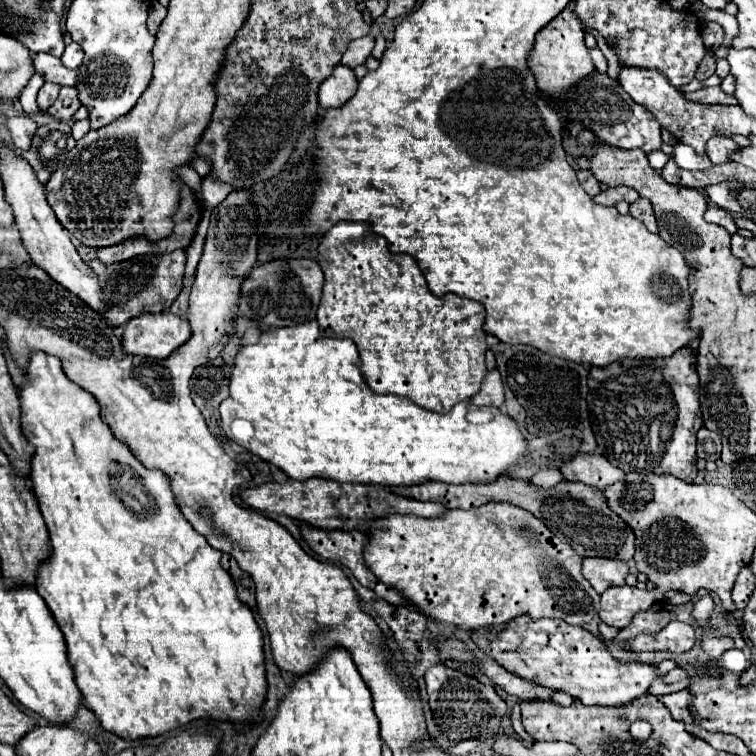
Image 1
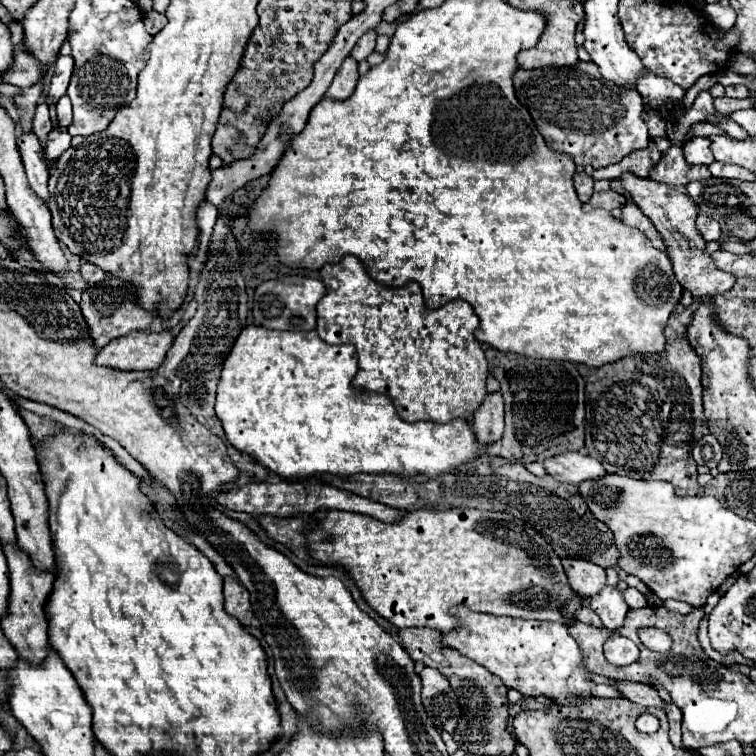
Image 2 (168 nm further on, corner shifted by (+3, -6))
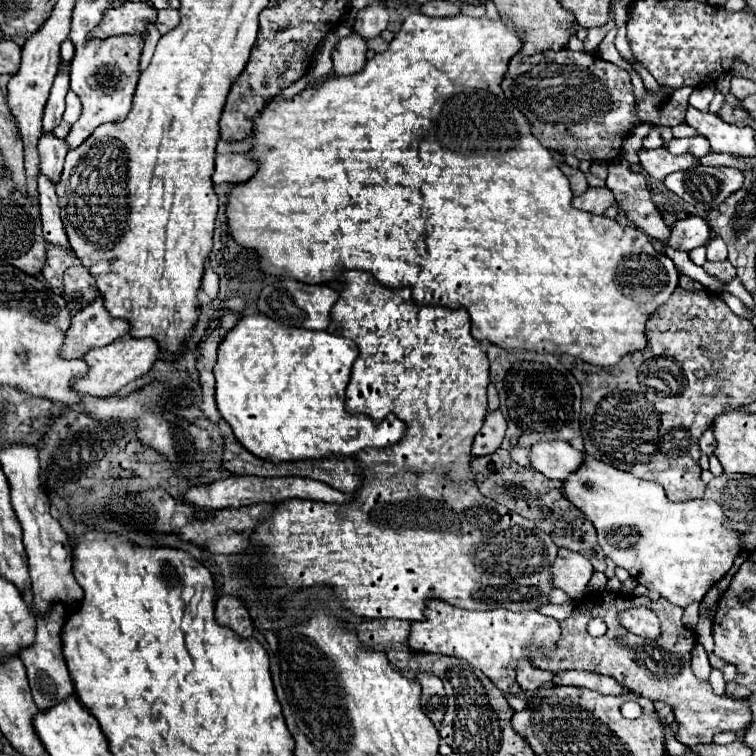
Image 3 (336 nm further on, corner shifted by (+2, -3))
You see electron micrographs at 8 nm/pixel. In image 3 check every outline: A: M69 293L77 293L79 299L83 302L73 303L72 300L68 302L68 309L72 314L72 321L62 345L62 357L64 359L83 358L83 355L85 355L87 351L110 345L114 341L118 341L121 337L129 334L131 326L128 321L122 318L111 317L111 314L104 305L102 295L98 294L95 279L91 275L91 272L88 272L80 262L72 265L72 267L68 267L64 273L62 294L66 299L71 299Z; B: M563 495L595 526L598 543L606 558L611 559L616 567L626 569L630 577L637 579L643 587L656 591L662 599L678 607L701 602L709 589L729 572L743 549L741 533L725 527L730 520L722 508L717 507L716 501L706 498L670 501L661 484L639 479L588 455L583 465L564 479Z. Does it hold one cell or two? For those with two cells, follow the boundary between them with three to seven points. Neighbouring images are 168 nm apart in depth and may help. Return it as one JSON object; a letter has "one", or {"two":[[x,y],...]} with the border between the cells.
{"A":{"two":[[98,296],[85,305],[72,314]]},"B":"one"}

